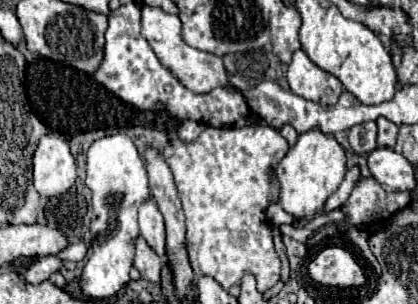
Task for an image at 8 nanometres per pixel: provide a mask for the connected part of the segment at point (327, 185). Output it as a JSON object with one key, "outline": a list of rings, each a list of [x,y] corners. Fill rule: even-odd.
{"outline":[[[312,128],[304,134],[298,134],[298,140],[276,168],[276,178],[280,180],[280,206],[300,218],[296,226],[310,222],[326,198],[342,184],[346,176],[346,154],[344,148],[332,134],[324,134],[320,128]]]}

